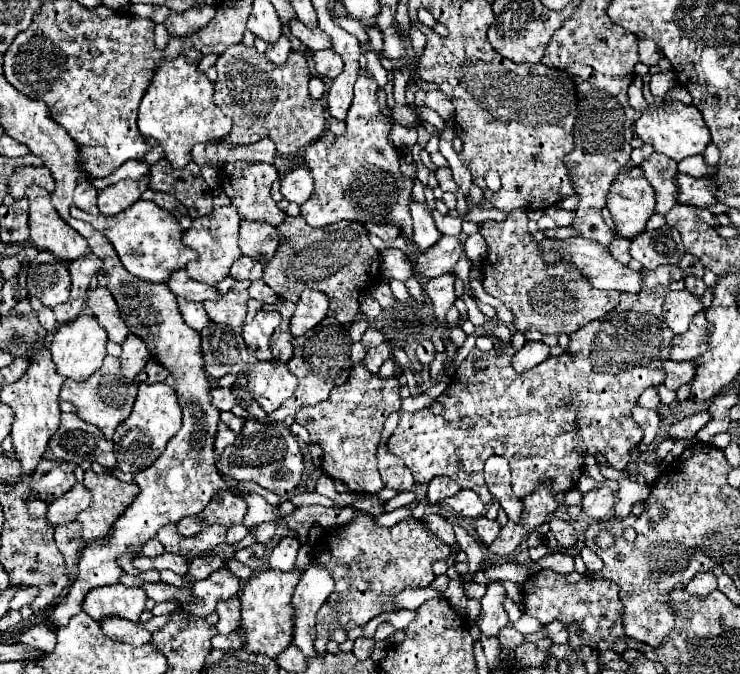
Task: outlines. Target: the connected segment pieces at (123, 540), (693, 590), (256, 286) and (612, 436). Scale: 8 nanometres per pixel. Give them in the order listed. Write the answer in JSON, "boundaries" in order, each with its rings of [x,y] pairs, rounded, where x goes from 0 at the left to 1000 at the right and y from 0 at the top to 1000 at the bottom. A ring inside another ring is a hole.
{"boundaries":[[[[89,279],[73,282],[70,303],[78,312],[78,318],[84,320],[84,326],[89,326],[100,341],[105,341],[119,356],[124,374],[132,383],[138,383],[138,389],[141,389],[138,401],[132,404],[132,421],[151,430],[151,439],[162,457],[162,466],[165,466],[170,484],[176,487],[176,493],[195,501],[203,525],[216,540],[222,540],[238,561],[238,567],[241,567],[238,585],[241,585],[241,599],[246,605],[246,635],[232,647],[224,668],[211,680],[211,685],[203,694],[197,694],[181,706],[181,712],[189,724],[189,733],[173,751],[173,757],[154,774],[149,798],[141,804],[124,804],[111,816],[108,834],[105,834],[105,858],[97,866],[92,884],[73,902],[73,908],[68,914],[68,926],[76,932],[89,929],[89,923],[100,911],[114,905],[111,896],[122,875],[143,869],[143,866],[159,866],[162,855],[168,852],[168,846],[159,840],[162,825],[168,825],[168,822],[186,825],[192,819],[195,804],[205,801],[219,780],[235,777],[251,766],[270,763],[281,751],[281,745],[286,742],[292,727],[308,727],[308,721],[303,721],[303,712],[297,709],[297,703],[292,697],[289,644],[292,644],[292,635],[297,626],[295,623],[297,611],[284,596],[286,570],[281,567],[278,555],[270,549],[270,543],[273,543],[270,496],[249,478],[232,430],[224,421],[189,418],[189,412],[173,407],[168,401],[157,371],[149,365],[149,356],[130,341],[122,344],[122,350],[116,350],[119,338],[124,338],[124,335],[116,329],[100,326],[92,318],[92,300],[95,300],[95,294],[89,288]]],[[[962,849],[943,852],[938,861],[932,861],[932,866],[927,869],[927,875],[932,881],[941,881],[941,884],[957,884],[959,878],[968,875],[968,855]]],[[[343,415],[341,424],[335,427],[335,433],[338,433],[338,442],[346,442],[346,445],[351,445],[351,448],[373,451],[373,445],[376,445],[376,439],[373,439],[354,415]]],[[[892,395],[886,401],[870,401],[870,424],[865,436],[841,436],[832,460],[824,460],[816,472],[800,478],[800,490],[789,484],[778,496],[770,496],[765,525],[743,528],[708,555],[697,555],[692,549],[695,519],[689,507],[670,504],[668,519],[659,525],[641,519],[635,540],[632,534],[627,534],[614,558],[614,567],[603,576],[600,585],[592,588],[592,596],[600,599],[597,617],[586,617],[578,605],[559,614],[543,611],[541,626],[524,653],[524,668],[546,682],[565,718],[578,718],[586,706],[597,703],[611,709],[622,724],[641,727],[655,749],[668,736],[654,714],[654,682],[668,674],[681,677],[689,685],[692,727],[697,739],[708,739],[727,721],[727,715],[735,712],[749,712],[751,730],[773,727],[781,715],[784,694],[789,691],[789,677],[781,677],[773,653],[776,641],[786,647],[789,671],[814,674],[822,685],[830,685],[832,697],[846,697],[851,685],[851,665],[868,656],[868,638],[854,623],[851,611],[859,602],[865,582],[870,582],[876,573],[892,573],[900,561],[897,537],[903,534],[911,493],[903,487],[895,469],[895,454],[900,436],[905,433],[905,421],[919,412],[927,412],[919,395]],[[673,516],[678,519],[678,525],[670,525]],[[641,534],[654,534],[659,540],[657,546],[641,549]]]]}

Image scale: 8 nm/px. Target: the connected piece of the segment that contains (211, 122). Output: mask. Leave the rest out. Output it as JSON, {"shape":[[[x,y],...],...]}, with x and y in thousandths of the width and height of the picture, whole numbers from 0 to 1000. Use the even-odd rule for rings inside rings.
{"shape":[[[246,80],[235,89],[214,89],[208,113],[192,142],[186,160],[186,190],[197,205],[211,205],[222,220],[224,237],[235,249],[249,249],[257,240],[257,223],[268,211],[300,208],[314,178],[289,151],[289,125],[270,107],[268,92],[254,92]]]}

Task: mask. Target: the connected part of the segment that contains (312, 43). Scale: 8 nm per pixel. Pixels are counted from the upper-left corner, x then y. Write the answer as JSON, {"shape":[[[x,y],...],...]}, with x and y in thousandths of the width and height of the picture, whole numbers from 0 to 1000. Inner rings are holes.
{"shape":[[[397,27],[397,30],[392,33],[392,47],[395,47],[395,53],[405,56],[405,59],[408,59],[419,74],[424,74],[424,77],[449,68],[449,65],[443,62],[443,53],[441,53],[432,42],[416,42],[416,39],[405,36],[403,27]]]}

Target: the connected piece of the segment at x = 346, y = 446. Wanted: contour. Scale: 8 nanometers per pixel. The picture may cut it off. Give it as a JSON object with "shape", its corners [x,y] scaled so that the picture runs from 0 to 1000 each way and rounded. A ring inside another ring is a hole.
{"shape":[[[492,537],[478,540],[465,570],[451,573],[441,596],[411,602],[400,611],[397,623],[411,632],[419,653],[430,656],[438,668],[435,697],[446,709],[462,712],[481,733],[508,733],[519,724],[511,700],[508,668],[514,659],[514,641],[522,617],[541,608],[541,567],[535,558],[514,561],[497,552]]]}

